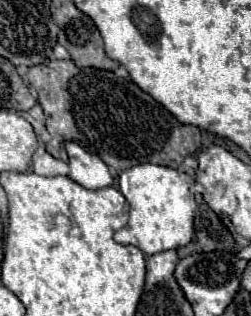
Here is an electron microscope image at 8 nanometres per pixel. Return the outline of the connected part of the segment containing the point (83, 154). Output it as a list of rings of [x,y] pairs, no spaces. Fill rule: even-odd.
[[[66,142],[70,178],[88,190],[98,190],[112,186],[112,176],[108,166],[96,156],[80,148],[76,142]]]

